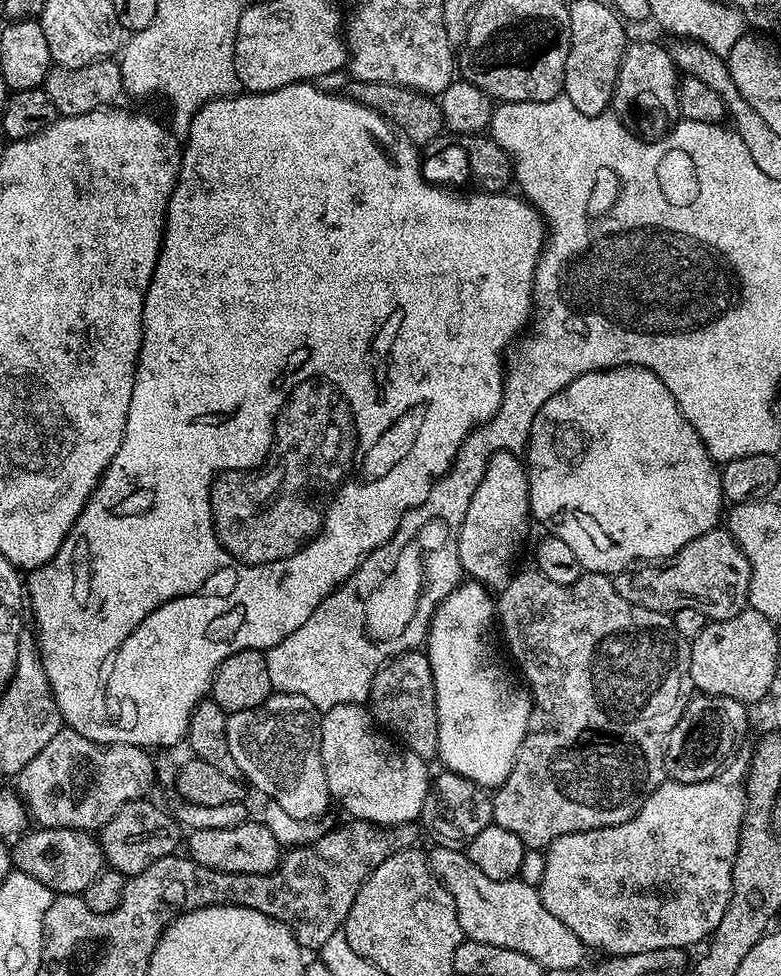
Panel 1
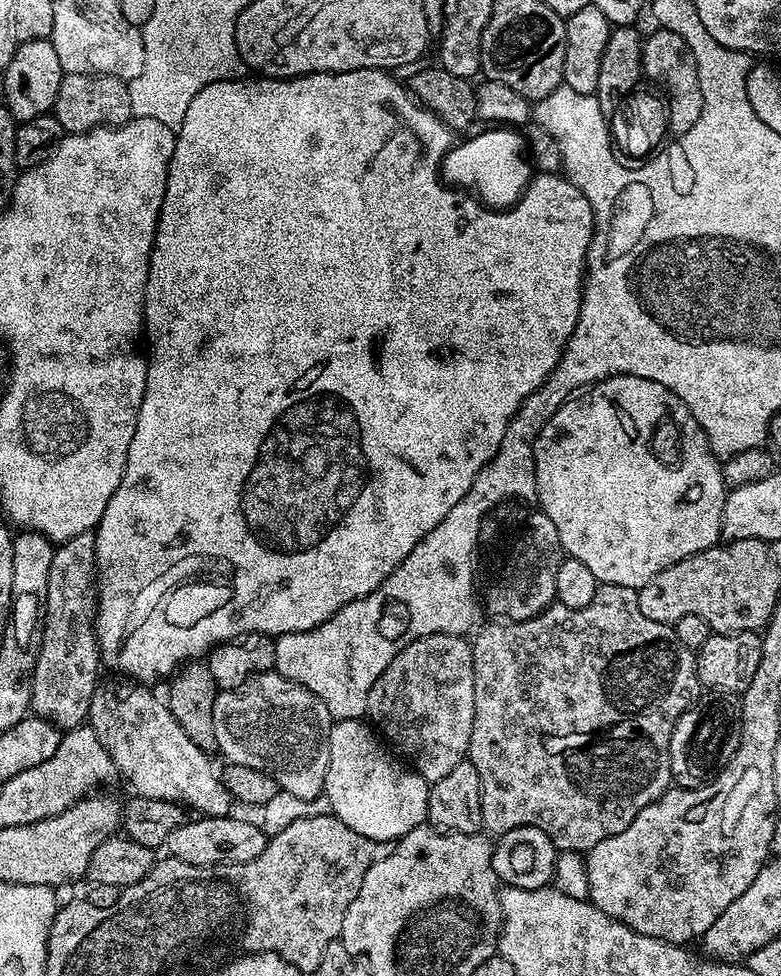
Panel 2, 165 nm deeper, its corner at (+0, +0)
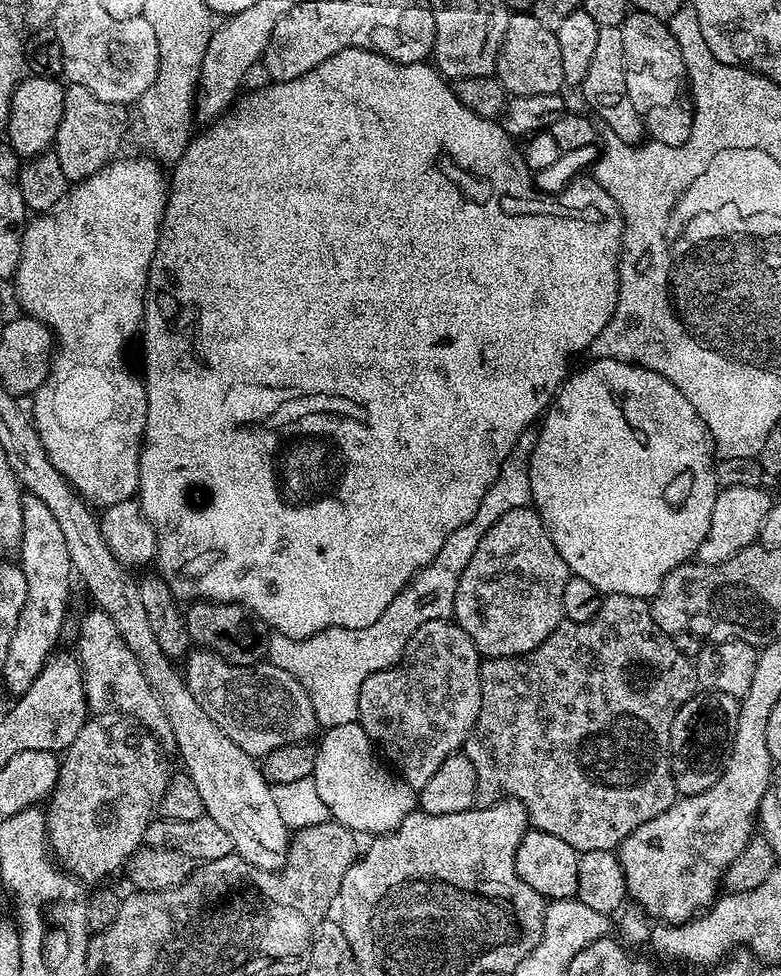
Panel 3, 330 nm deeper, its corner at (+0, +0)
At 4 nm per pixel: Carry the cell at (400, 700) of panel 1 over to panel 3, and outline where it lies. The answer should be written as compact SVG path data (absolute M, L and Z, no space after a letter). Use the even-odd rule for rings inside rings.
M451 619L435 620L414 630L397 664L370 674L370 678L362 682L362 690L358 694L358 722L382 753L383 759L414 790L426 786L438 766L461 751L468 740L482 706L481 663L480 651L474 642L470 642L470 634L466 634L466 630L462 630Z

